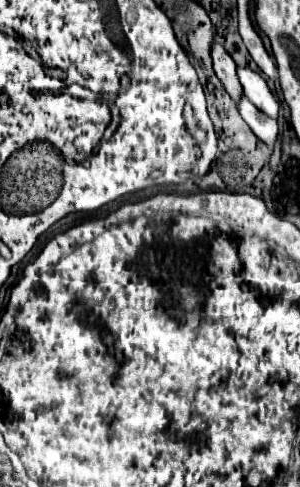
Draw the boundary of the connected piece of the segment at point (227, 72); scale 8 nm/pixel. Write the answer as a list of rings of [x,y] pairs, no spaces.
[[[213,43],[213,53],[211,55],[213,55],[213,67],[215,67],[215,73],[217,73],[219,81],[223,83],[223,87],[231,95],[231,99],[237,103],[243,87],[241,87],[239,77],[237,77],[235,61],[231,59],[231,55],[219,43]]]

